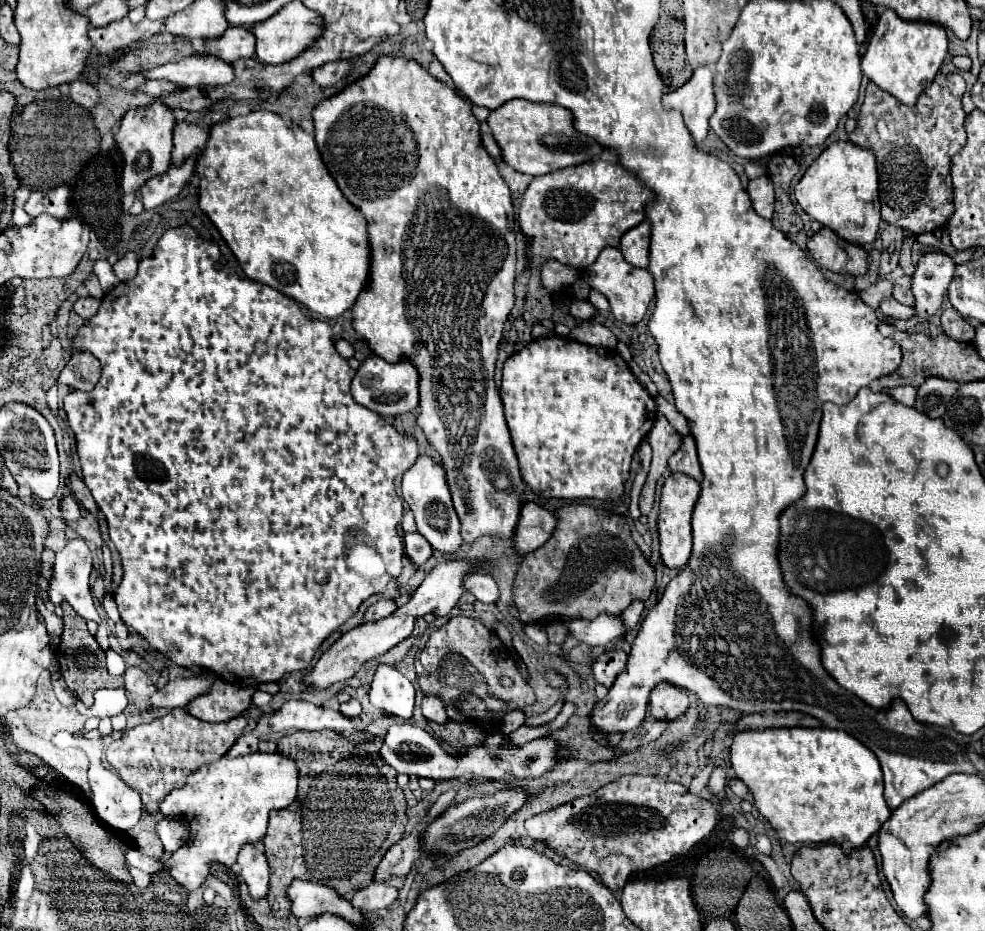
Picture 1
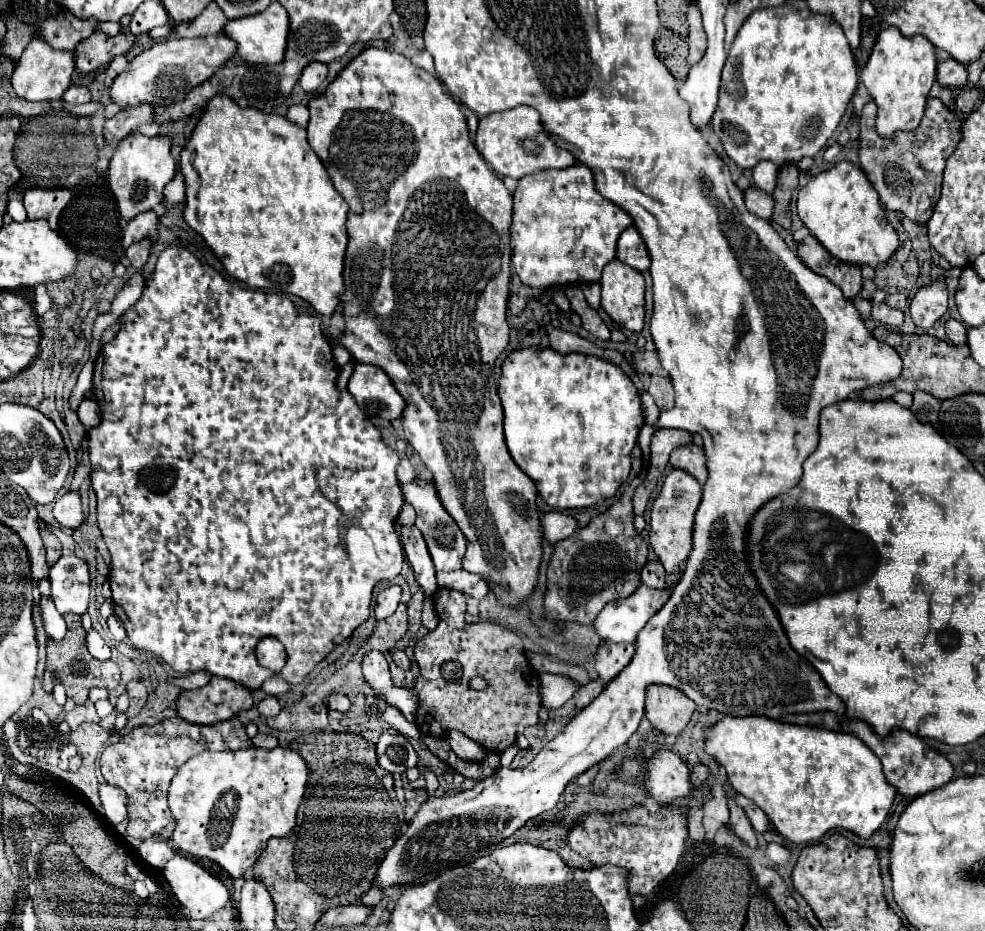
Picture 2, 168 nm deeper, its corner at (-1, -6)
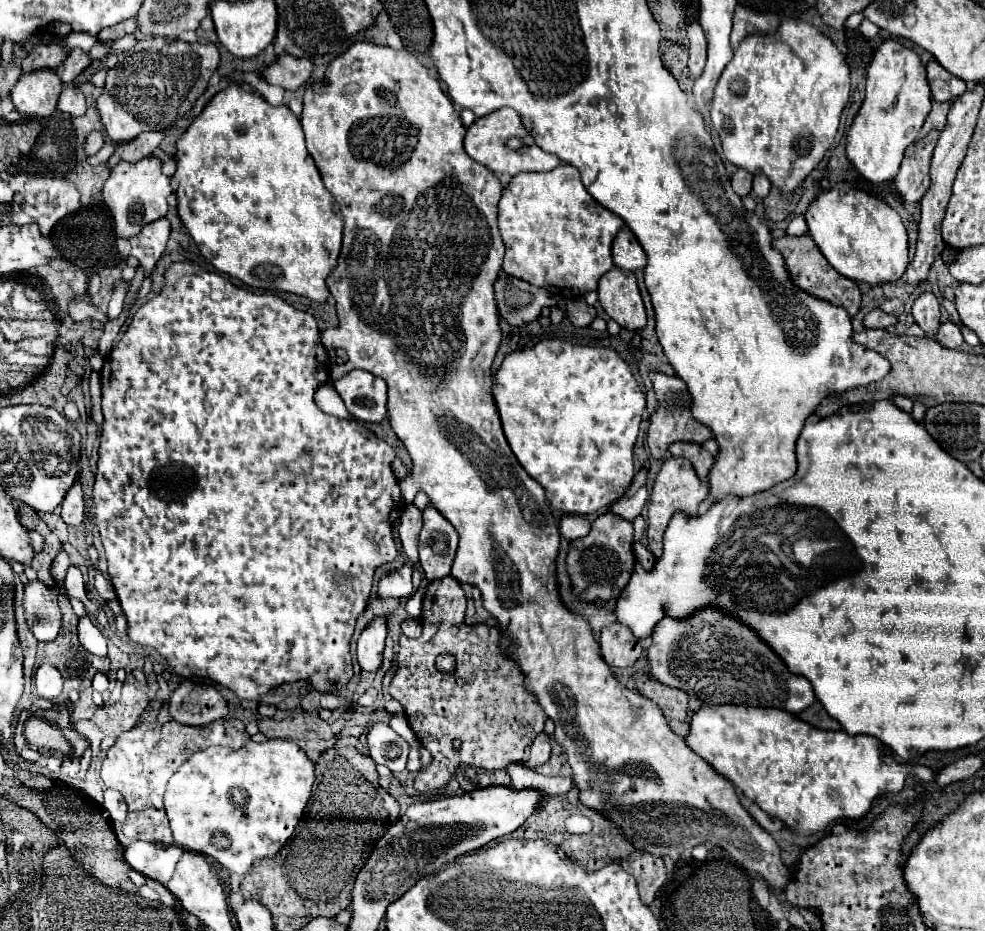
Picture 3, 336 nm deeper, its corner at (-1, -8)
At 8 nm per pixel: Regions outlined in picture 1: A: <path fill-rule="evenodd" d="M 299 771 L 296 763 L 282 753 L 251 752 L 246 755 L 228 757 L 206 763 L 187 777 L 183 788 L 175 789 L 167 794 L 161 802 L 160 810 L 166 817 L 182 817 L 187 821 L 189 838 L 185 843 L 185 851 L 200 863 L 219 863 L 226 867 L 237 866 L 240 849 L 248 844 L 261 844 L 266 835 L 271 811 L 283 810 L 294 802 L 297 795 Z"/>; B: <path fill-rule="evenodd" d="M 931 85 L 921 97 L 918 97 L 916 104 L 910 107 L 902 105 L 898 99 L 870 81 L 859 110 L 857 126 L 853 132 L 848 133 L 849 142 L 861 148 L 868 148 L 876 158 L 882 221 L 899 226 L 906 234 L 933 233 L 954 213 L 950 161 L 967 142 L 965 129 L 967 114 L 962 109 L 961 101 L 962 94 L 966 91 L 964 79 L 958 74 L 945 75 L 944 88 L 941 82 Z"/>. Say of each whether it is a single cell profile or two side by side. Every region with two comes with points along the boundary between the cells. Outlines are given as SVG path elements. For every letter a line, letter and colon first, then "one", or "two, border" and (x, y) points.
A: one
B: one

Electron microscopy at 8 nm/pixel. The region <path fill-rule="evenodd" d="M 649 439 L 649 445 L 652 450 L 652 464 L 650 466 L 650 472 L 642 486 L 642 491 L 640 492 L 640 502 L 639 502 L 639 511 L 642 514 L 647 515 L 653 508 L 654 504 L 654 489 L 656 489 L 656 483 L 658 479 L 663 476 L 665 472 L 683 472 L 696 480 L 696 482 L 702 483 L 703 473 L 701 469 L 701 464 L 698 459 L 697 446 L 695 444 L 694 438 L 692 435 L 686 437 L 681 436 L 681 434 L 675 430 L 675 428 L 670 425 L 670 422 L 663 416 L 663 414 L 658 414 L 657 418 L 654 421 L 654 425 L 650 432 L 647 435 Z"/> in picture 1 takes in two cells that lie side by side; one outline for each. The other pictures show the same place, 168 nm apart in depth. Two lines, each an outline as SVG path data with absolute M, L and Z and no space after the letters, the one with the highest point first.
M663 414L657 415L647 437L652 450L652 464L639 496L639 511L643 515L649 514L653 508L656 483L663 473L668 472L669 459L678 451L683 439L683 436L670 425Z
M692 435L683 437L678 451L670 457L668 472L683 472L702 483L703 473L698 459L697 446Z

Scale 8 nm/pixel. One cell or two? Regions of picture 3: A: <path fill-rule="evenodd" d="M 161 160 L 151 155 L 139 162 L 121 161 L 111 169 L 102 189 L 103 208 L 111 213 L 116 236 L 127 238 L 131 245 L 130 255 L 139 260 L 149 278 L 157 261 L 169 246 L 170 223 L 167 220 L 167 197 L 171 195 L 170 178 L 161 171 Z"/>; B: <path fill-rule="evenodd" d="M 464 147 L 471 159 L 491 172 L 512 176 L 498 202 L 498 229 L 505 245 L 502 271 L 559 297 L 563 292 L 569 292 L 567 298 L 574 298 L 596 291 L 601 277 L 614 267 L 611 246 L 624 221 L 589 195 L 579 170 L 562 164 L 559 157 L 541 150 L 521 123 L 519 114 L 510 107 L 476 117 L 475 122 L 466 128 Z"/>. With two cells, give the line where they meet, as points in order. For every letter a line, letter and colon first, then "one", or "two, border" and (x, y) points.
A: two, border (165, 217), (163, 216), (158, 220), (150, 222), (137, 235), (131, 236), (128, 239)
B: two, border (561, 163), (548, 171), (519, 171), (512, 177)

